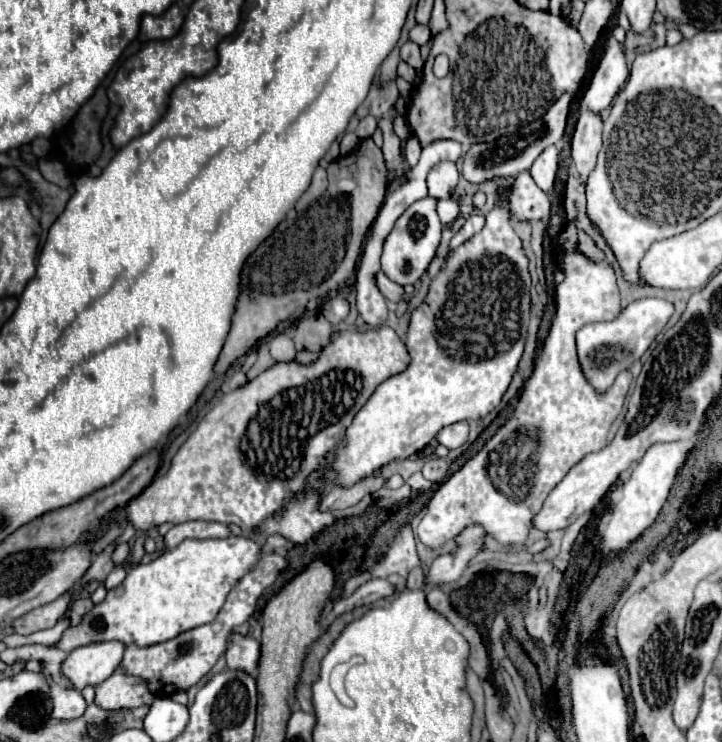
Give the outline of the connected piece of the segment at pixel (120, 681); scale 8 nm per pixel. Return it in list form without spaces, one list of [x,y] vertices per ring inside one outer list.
[[[115,670],[105,682],[95,686],[95,704],[103,710],[121,710],[121,708],[139,708],[151,704],[155,696],[147,690],[145,682],[127,676],[121,670]]]

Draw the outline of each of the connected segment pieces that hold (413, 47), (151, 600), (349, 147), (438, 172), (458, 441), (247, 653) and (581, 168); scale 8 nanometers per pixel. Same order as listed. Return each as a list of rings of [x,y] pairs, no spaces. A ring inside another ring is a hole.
[[[405,42],[401,46],[401,60],[411,64],[415,70],[421,70],[423,68],[423,60],[421,60],[421,54],[419,54],[419,46],[415,42]]]
[[[229,536],[225,540],[183,540],[177,548],[165,550],[159,558],[155,558],[149,564],[139,564],[127,572],[127,578],[119,588],[113,588],[107,592],[107,598],[101,604],[95,604],[91,612],[85,614],[85,618],[77,626],[69,626],[57,646],[63,652],[71,652],[73,648],[87,646],[91,642],[123,642],[125,646],[137,644],[141,648],[153,646],[165,640],[175,638],[177,634],[209,624],[217,612],[221,610],[229,590],[233,584],[237,584],[239,578],[243,578],[259,560],[261,556],[261,540],[259,538],[237,538]]]
[[[347,132],[347,134],[341,138],[341,154],[347,156],[347,154],[355,152],[355,148],[359,146],[359,142],[361,142],[361,140],[357,138],[355,132]]]
[[[441,162],[437,164],[429,176],[427,176],[427,186],[429,186],[429,196],[431,198],[451,198],[457,186],[459,172],[453,162]]]
[[[455,422],[451,426],[445,426],[443,430],[439,430],[439,434],[435,436],[435,440],[443,446],[447,446],[449,450],[455,450],[459,446],[463,446],[467,442],[469,436],[469,426],[467,422]]]
[[[231,632],[227,638],[225,660],[231,670],[241,668],[241,670],[247,670],[251,676],[255,676],[257,660],[259,660],[259,642],[251,636]]]
[[[583,110],[579,114],[573,140],[571,140],[571,158],[577,166],[577,172],[583,184],[587,184],[587,178],[595,168],[597,152],[601,148],[601,128],[603,128],[603,122],[597,114],[589,110]]]

